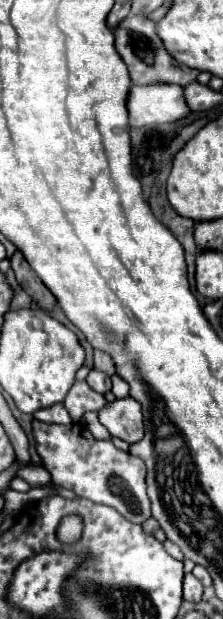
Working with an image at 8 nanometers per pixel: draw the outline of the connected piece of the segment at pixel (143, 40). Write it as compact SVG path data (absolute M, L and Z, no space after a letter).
M128 16L114 30L114 34L116 34L116 50L130 70L132 84L138 84L138 86L144 86L144 84L186 86L186 84L196 80L198 72L192 72L190 68L180 68L178 64L172 64L172 60L168 60L168 52L164 52L164 48L160 44L160 38L156 36L156 22L146 20L142 16Z

